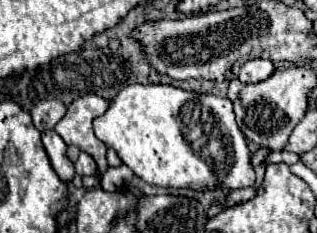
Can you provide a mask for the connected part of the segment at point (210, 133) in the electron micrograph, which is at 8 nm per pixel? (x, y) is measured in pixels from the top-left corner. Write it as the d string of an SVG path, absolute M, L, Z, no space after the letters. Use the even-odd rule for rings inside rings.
M133 84L113 98L109 110L95 118L93 128L97 138L113 148L135 176L153 186L209 192L217 188L239 190L255 182L251 150L235 122L233 106L227 98L187 92L183 88L163 84ZM219 140L225 144L223 152L219 152L219 148L211 148L211 144L215 146ZM229 140L237 140L233 150L227 148Z

